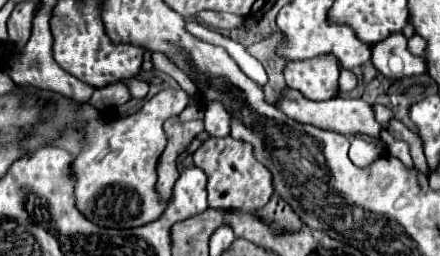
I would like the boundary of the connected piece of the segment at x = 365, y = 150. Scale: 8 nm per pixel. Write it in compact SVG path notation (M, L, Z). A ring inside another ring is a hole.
M378 138L376 144L372 142L364 142L364 140L352 140L352 146L350 146L350 160L356 164L356 166L370 166L374 164L382 154L386 152L386 144Z

